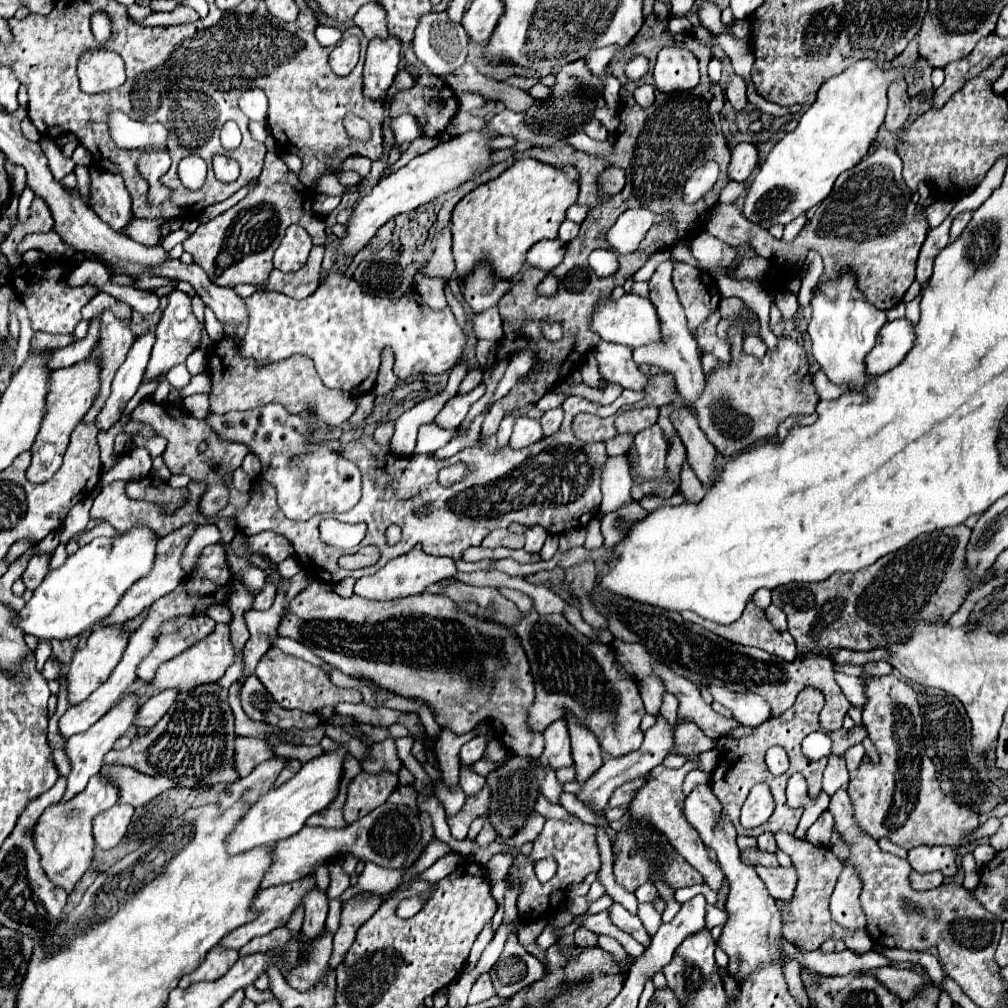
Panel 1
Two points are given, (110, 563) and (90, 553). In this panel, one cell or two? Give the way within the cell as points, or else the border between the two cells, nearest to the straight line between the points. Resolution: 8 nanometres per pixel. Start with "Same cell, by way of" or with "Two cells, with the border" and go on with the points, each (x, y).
Same cell, by way of (100, 563)

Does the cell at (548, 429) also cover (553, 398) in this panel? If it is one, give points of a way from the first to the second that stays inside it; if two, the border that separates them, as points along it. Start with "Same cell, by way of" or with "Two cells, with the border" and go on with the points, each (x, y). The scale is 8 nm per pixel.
Two cells, with the border (545, 411), (562, 407)

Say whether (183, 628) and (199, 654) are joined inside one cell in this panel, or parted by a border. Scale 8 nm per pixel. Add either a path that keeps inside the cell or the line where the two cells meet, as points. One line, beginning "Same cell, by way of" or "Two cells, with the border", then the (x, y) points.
Two cells, with the border (160, 666), (163, 665), (163, 662), (179, 656), (181, 652), (188, 650), (197, 642), (203, 640), (205, 636), (208, 636), (215, 629), (216, 624)

